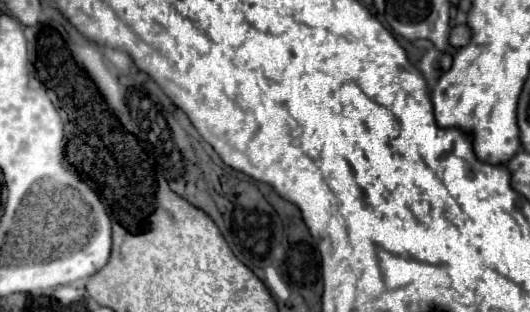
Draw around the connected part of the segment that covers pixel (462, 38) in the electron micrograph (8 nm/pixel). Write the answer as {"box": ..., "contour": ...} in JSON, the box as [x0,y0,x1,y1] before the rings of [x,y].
{"box":[449,26,471,48],"contour":[[[455,26],[451,30],[451,36],[449,36],[449,44],[451,46],[457,46],[457,48],[463,48],[467,46],[471,40],[471,28],[469,26]]]}

